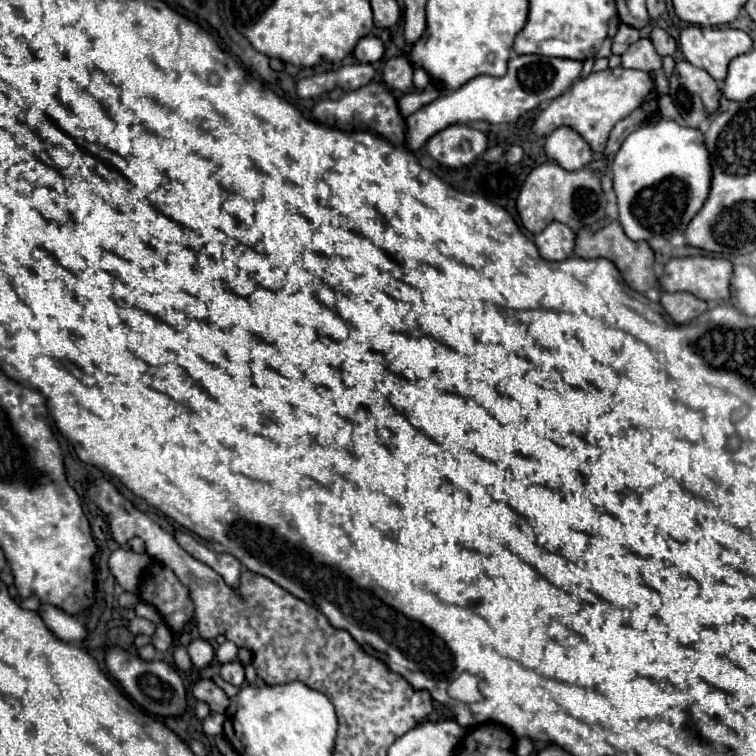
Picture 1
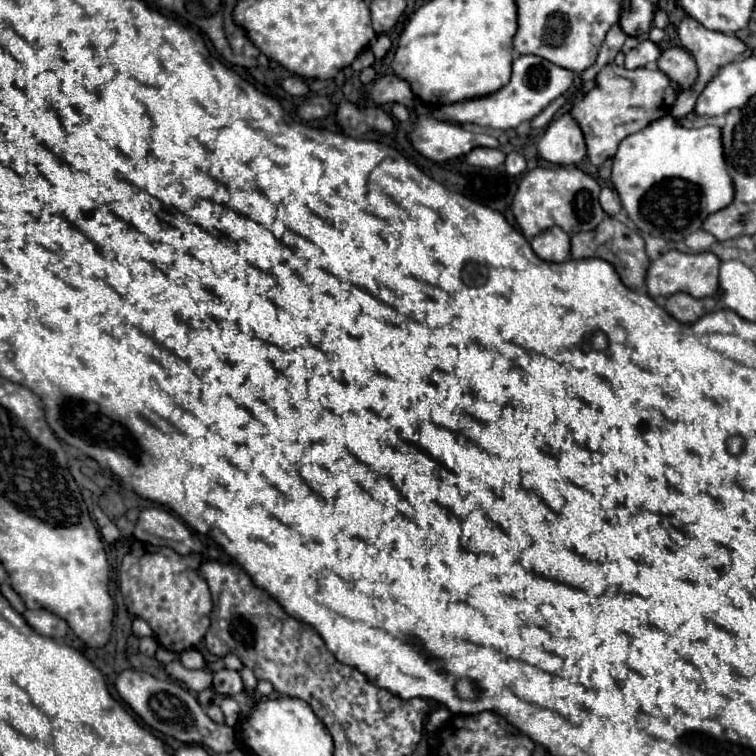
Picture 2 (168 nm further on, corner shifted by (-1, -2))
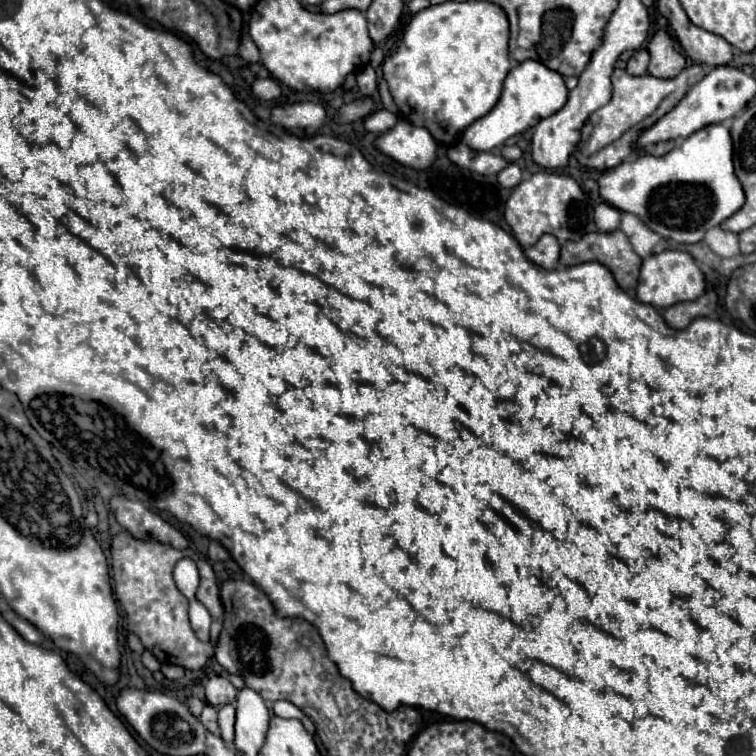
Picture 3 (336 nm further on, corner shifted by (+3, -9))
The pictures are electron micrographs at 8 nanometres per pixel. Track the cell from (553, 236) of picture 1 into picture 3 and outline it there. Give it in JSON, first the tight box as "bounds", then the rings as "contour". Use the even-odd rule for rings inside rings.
{"bounds":[525,234,561,270],"contour":[[[545,234],[545,236],[539,238],[539,242],[535,246],[525,248],[525,254],[537,266],[541,266],[545,270],[553,270],[553,268],[559,266],[561,246],[559,246],[557,238],[553,238],[553,234]]]}

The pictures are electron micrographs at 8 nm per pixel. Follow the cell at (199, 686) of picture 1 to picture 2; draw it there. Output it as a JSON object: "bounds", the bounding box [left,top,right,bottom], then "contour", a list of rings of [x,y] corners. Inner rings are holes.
{"bounds":[221,697,241,729],"contour":[[[223,697],[221,699],[221,709],[225,713],[225,723],[235,729],[241,721],[241,707],[237,701],[233,697]]]}

